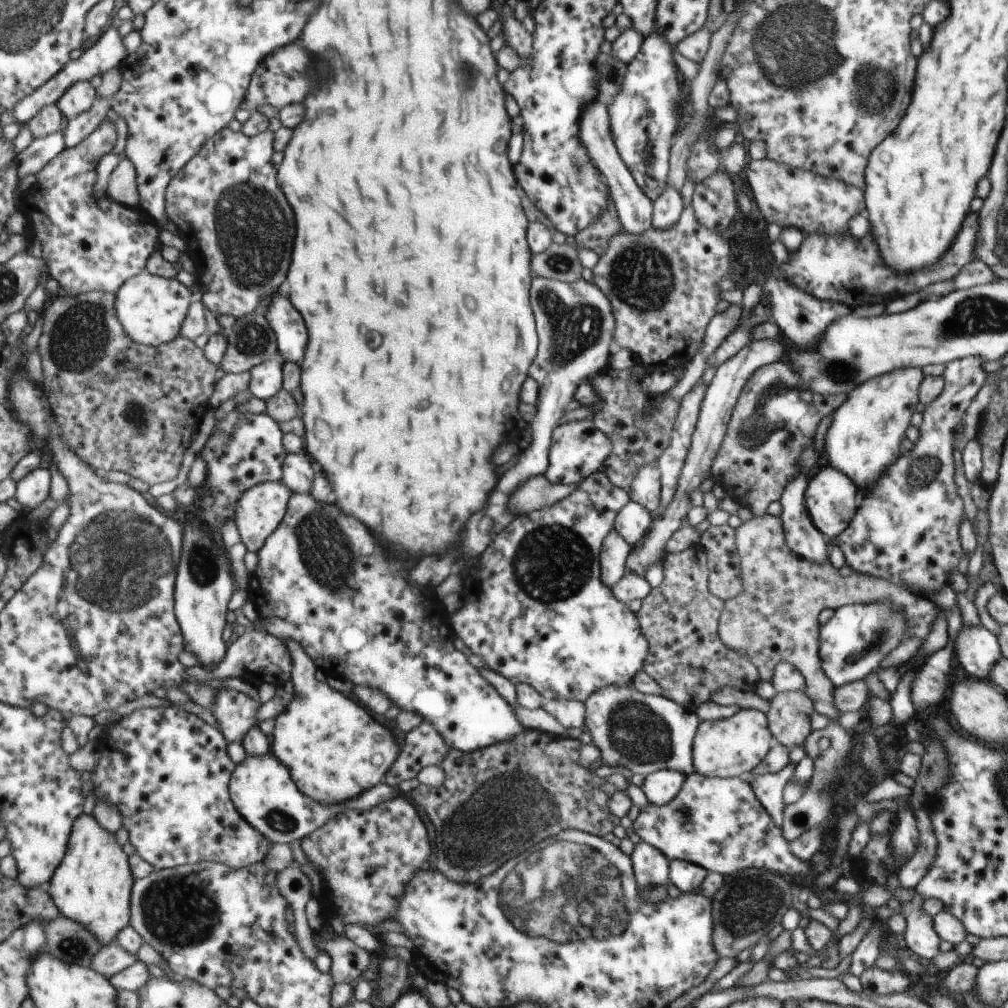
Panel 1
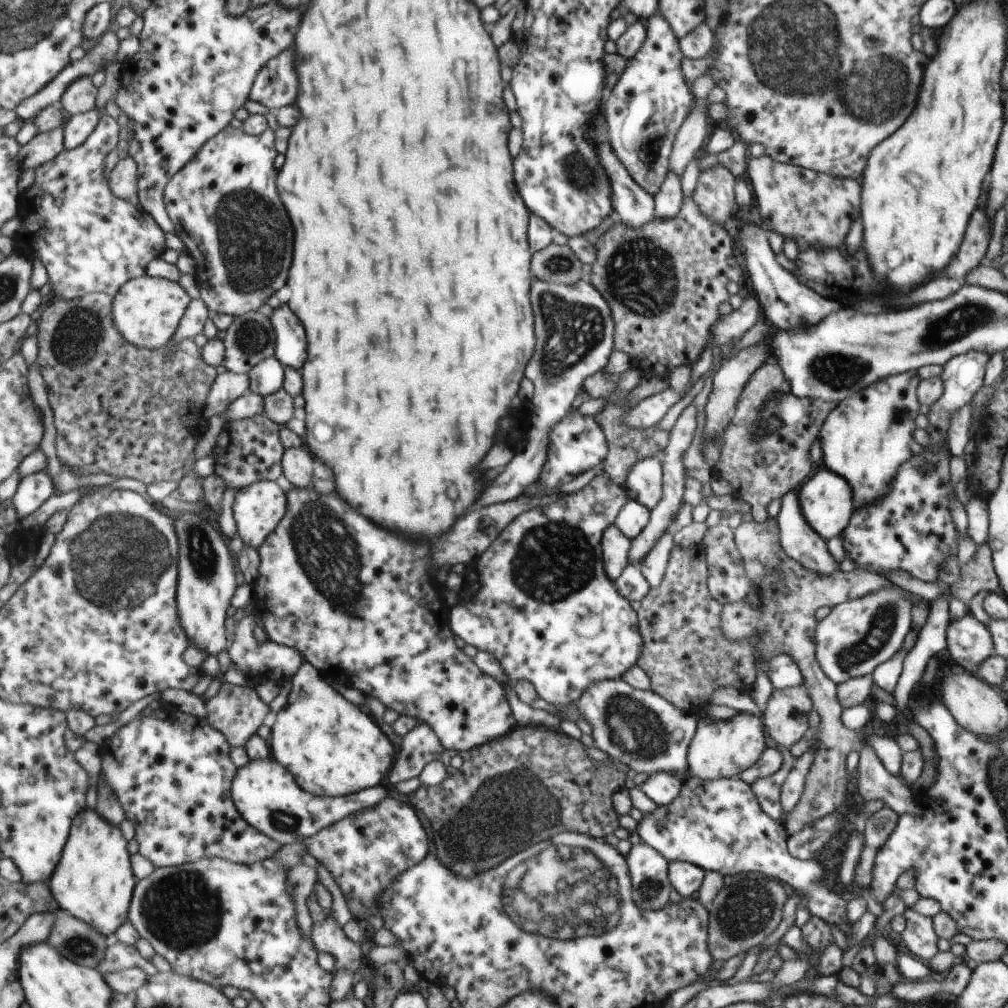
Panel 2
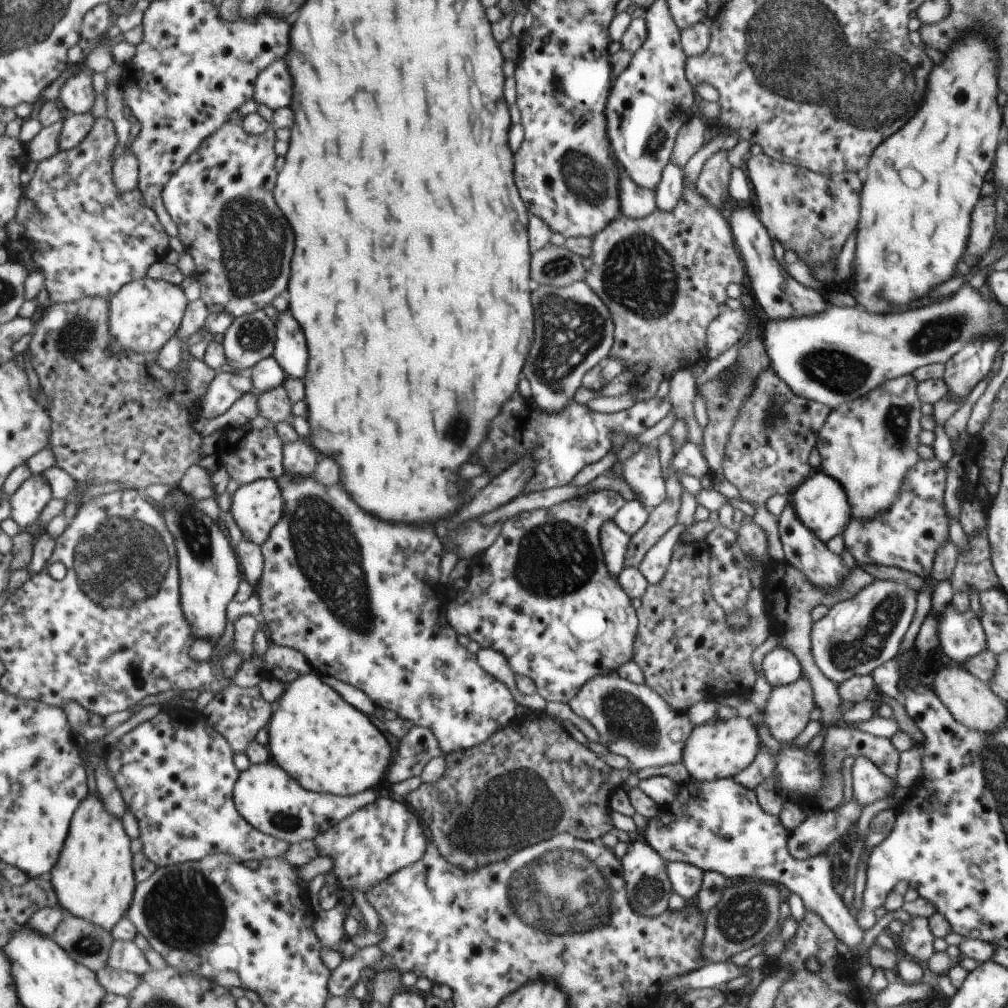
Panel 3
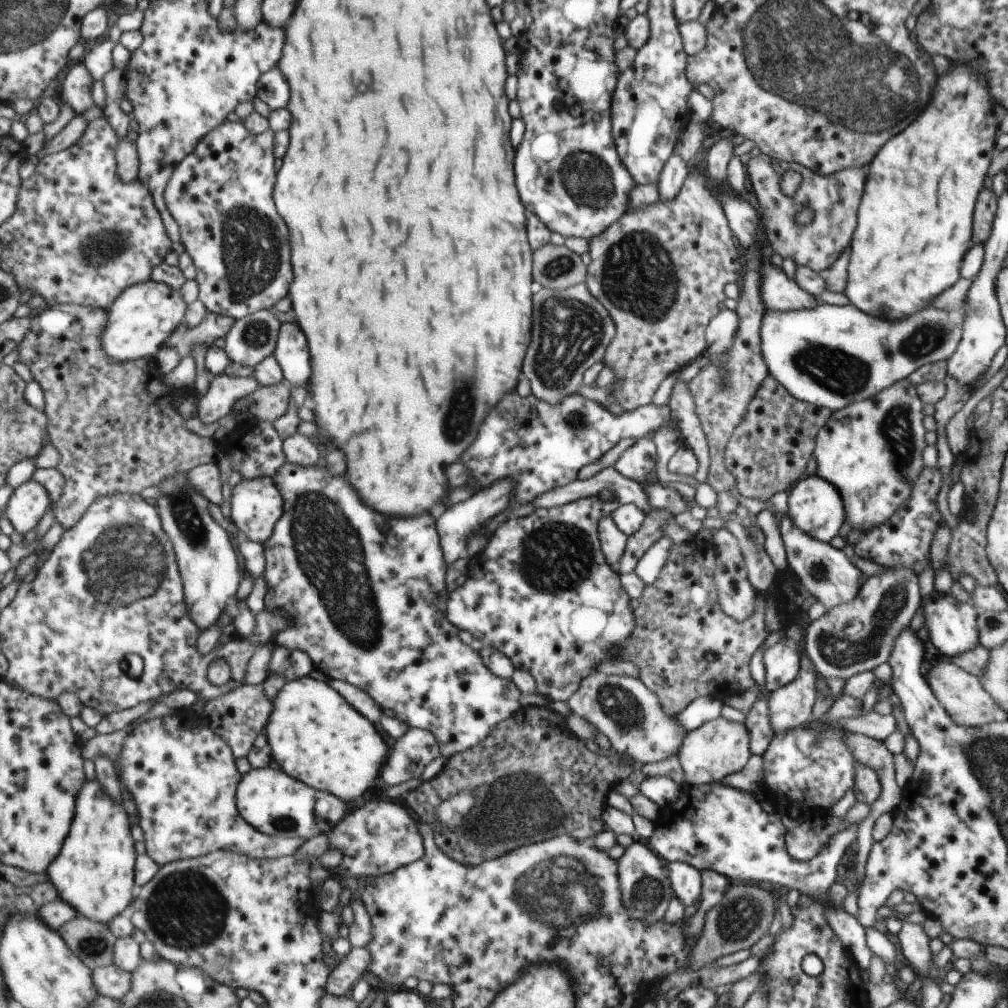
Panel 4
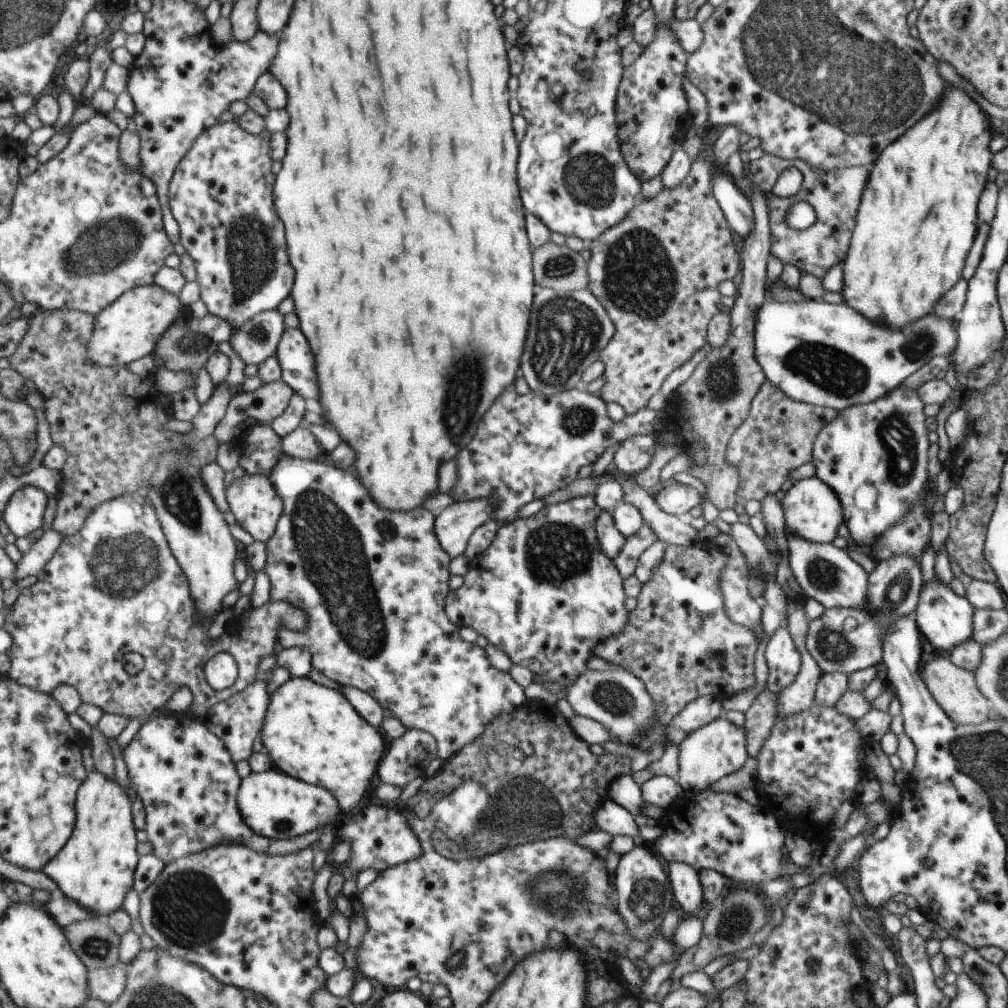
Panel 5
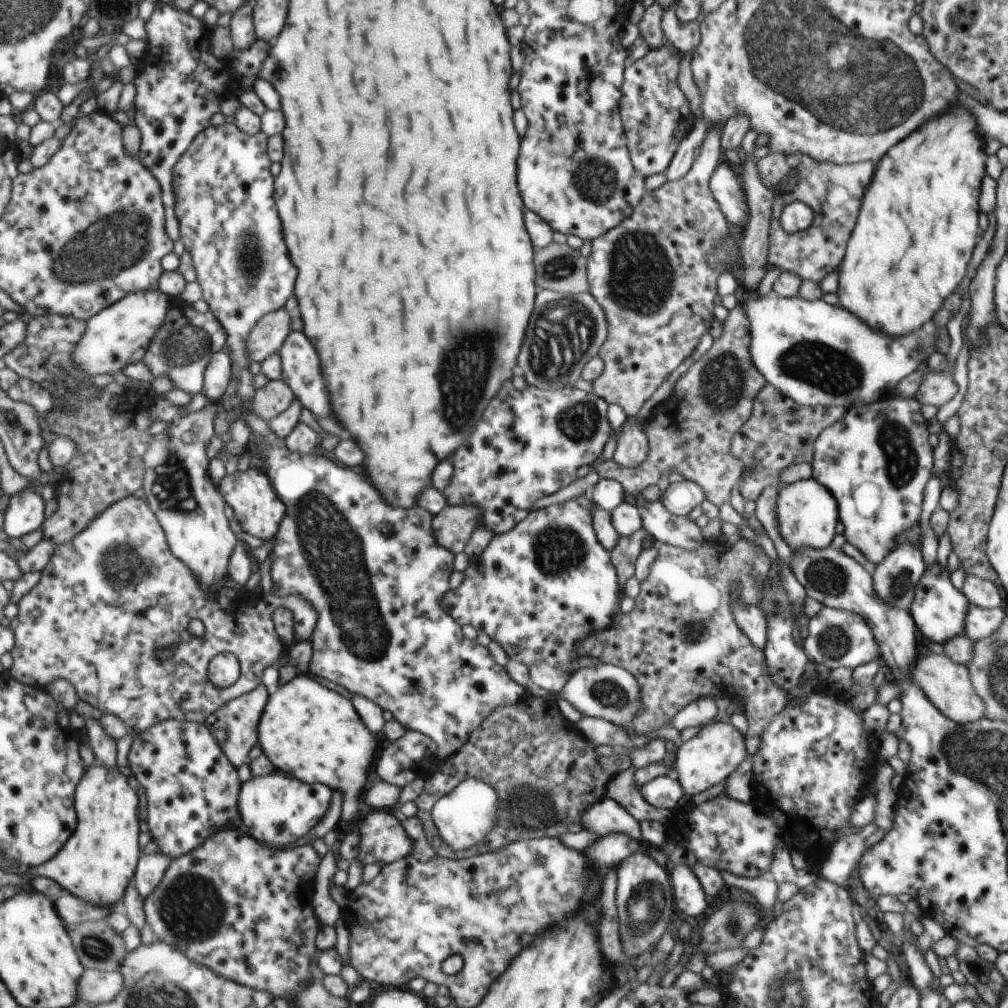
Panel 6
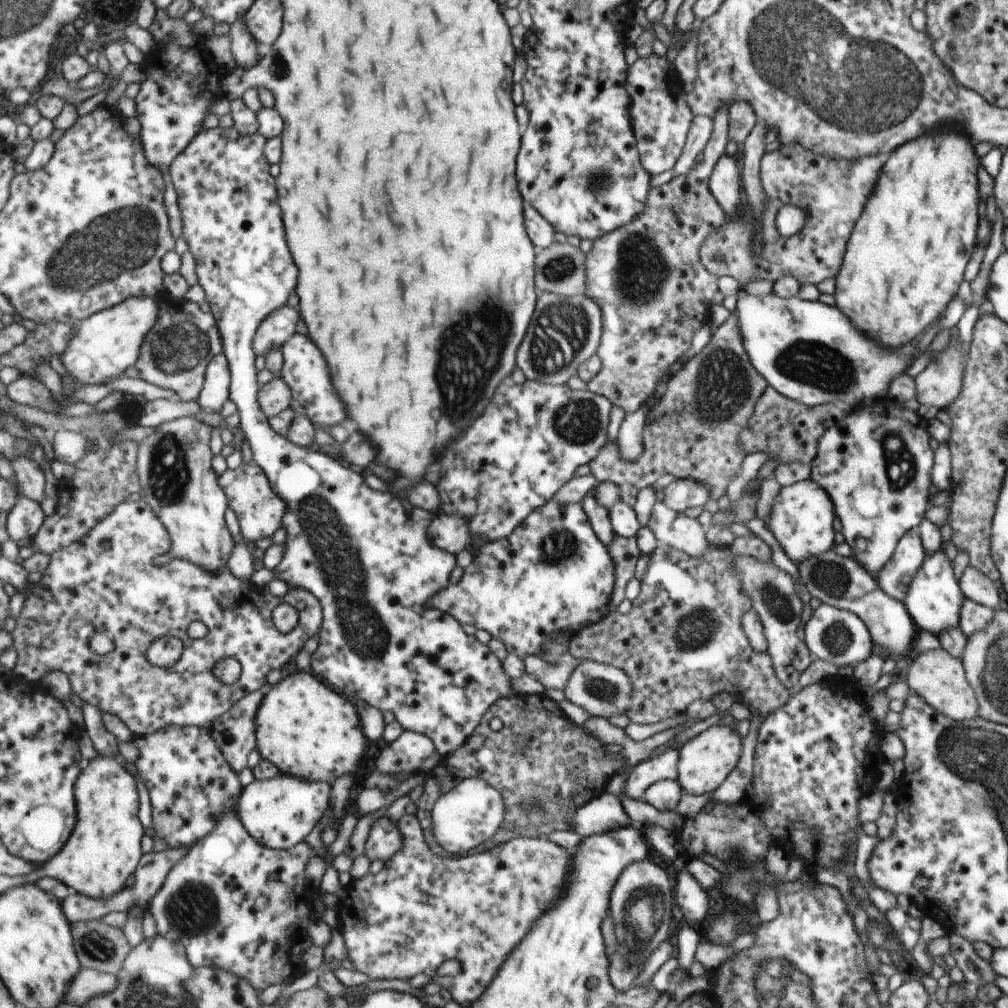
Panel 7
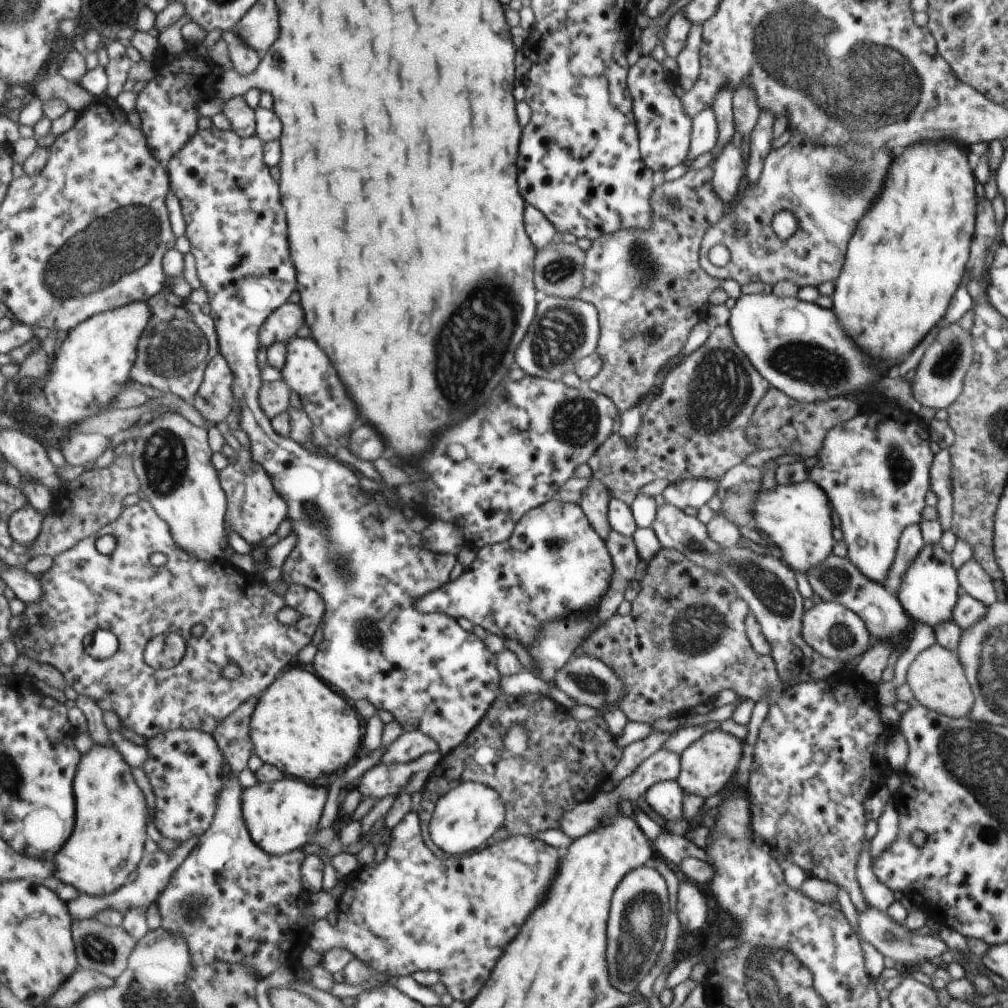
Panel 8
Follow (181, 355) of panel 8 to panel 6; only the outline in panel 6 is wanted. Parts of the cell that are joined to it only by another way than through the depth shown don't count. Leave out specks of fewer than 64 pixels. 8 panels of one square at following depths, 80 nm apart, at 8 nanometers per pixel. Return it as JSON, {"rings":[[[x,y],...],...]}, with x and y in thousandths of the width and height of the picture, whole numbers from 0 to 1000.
{"rings":[[[180,300],[173,301],[168,306],[164,321],[158,325],[150,339],[152,343],[144,351],[142,361],[153,374],[166,373],[174,386],[188,389],[189,393],[200,389],[204,367],[210,354],[219,349],[221,343],[226,342],[225,330],[210,309],[197,311],[191,303]]]}

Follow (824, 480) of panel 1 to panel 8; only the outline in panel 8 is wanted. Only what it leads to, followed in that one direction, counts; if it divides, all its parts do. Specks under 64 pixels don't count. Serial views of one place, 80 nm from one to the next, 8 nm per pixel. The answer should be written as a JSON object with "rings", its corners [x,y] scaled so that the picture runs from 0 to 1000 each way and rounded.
{"rings":[[[800,476],[792,480],[768,481],[767,484],[759,484],[759,486],[755,483],[747,497],[745,508],[750,524],[761,530],[769,544],[774,547],[777,559],[789,567],[799,569],[802,564],[817,557],[826,544],[824,516],[822,516],[824,504],[818,492],[819,490],[816,490],[811,480]]]}

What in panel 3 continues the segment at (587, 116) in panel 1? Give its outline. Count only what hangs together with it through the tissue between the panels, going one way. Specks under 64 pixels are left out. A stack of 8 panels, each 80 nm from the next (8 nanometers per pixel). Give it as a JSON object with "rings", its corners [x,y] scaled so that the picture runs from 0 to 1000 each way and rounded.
{"rings":[[[620,171],[613,173],[614,212],[623,217],[637,217],[651,207],[649,189],[632,185]]]}

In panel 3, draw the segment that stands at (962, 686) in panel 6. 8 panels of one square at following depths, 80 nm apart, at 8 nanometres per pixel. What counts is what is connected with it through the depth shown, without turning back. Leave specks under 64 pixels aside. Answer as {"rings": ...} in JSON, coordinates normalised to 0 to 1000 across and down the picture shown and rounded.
{"rings":[[[943,658],[940,662],[933,662],[930,668],[928,667],[924,684],[946,713],[960,723],[985,726],[999,710],[999,702],[993,698],[991,691],[955,661],[949,662]]]}

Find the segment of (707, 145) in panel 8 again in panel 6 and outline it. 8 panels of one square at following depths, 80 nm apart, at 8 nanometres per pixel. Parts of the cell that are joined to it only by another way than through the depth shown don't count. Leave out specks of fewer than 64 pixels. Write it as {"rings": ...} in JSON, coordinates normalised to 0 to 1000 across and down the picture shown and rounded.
{"rings":[[[689,117],[688,128],[673,145],[669,157],[660,171],[662,180],[670,180],[671,178],[677,177],[684,170],[688,159],[692,154],[690,150],[696,144],[703,126],[704,124],[699,122],[696,117]]]}

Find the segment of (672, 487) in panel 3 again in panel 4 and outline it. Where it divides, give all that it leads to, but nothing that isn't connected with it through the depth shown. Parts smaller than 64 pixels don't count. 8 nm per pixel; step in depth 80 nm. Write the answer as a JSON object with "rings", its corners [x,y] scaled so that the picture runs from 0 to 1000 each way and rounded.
{"rings":[[[646,505],[646,508],[639,512],[636,523],[627,531],[622,533],[620,549],[611,562],[614,569],[624,569],[632,561],[634,554],[640,546],[647,542],[658,531],[658,520],[662,514],[667,513],[662,506]]]}

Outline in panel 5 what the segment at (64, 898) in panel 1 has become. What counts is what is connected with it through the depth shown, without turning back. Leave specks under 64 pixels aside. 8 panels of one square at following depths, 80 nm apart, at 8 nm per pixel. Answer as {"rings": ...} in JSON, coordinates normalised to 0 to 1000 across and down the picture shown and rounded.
{"rings":[[[95,763],[88,766],[85,776],[77,785],[77,815],[73,830],[66,835],[62,846],[43,861],[43,865],[70,893],[78,895],[97,909],[108,910],[119,903],[128,883],[133,881],[134,865],[140,849],[136,845],[138,835],[130,806],[131,797],[114,772],[110,774]]]}

